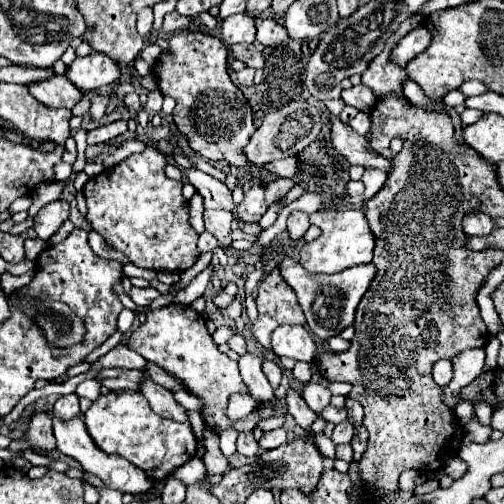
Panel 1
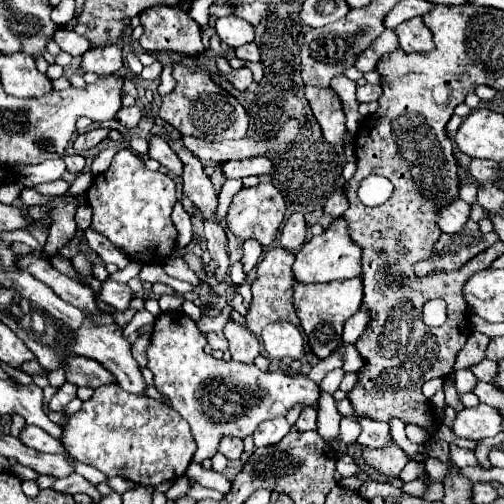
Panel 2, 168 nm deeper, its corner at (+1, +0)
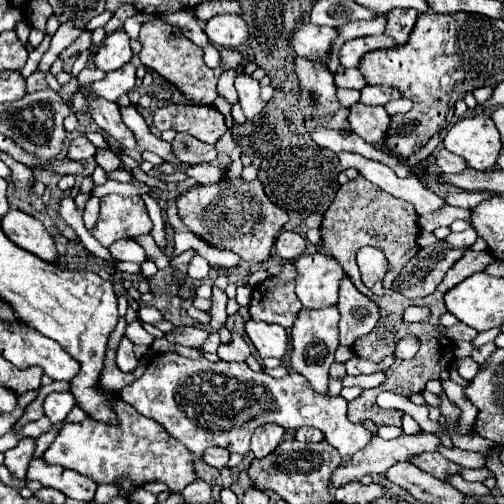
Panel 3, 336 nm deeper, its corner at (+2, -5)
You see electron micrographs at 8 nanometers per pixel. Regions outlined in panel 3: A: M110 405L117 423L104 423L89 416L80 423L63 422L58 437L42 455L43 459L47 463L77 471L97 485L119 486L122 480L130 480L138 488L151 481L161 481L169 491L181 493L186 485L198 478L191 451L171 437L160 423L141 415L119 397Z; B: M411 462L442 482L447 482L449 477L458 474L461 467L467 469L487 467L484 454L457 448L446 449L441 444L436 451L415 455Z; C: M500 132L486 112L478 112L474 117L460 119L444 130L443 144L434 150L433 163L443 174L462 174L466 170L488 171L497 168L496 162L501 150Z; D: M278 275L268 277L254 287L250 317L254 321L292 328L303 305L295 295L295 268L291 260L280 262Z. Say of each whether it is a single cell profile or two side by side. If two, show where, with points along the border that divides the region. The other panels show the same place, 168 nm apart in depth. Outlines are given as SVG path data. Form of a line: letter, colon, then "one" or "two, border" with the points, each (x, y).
A: one
B: two, border (436, 450), (453, 460), (460, 467)
C: two, border (441, 145), (457, 154), (471, 167)
D: one

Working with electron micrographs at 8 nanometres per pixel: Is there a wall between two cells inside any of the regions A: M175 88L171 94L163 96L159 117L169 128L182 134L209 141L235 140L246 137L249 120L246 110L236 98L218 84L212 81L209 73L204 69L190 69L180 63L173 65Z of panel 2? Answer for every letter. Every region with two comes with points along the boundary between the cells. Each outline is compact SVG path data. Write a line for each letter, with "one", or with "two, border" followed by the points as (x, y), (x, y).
A: one

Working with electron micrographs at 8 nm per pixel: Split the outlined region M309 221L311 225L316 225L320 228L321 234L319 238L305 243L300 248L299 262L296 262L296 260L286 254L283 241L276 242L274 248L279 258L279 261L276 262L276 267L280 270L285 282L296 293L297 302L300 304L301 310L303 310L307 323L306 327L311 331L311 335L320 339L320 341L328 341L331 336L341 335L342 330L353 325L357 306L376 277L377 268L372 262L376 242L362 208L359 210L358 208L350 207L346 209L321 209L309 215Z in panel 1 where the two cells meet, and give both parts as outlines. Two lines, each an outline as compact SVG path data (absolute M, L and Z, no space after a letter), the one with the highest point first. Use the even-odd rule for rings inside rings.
M362 208L321 209L309 215L309 221L320 228L321 234L299 250L299 263L308 273L335 274L352 266L372 262L376 242Z
M283 241L276 242L274 248L279 258L276 267L296 293L297 302L306 318L306 327L314 338L328 341L331 336L341 335L342 330L353 325L357 306L376 277L377 268L373 262L352 266L335 274L308 273L304 266L286 254Z

